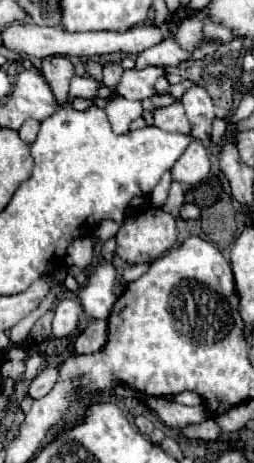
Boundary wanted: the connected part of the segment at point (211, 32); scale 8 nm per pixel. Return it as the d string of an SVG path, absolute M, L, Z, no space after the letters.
M211 23L205 25L205 35L209 39L213 39L215 43L227 43L227 41L231 41L231 39L237 37L229 29L223 29L223 25L211 25Z

